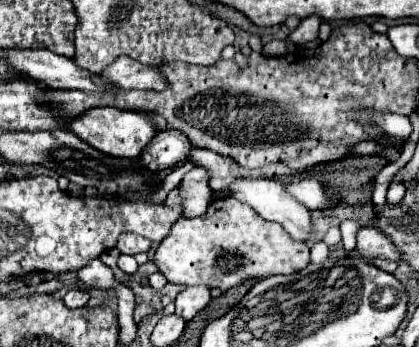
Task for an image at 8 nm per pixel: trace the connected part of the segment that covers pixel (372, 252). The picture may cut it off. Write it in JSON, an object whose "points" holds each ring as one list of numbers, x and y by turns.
{"points":[[368,225,358,231,358,243,356,249,364,257,380,257,380,259,390,259,390,261,400,261,400,251,394,247,392,239,388,235,382,235,378,227]]}

